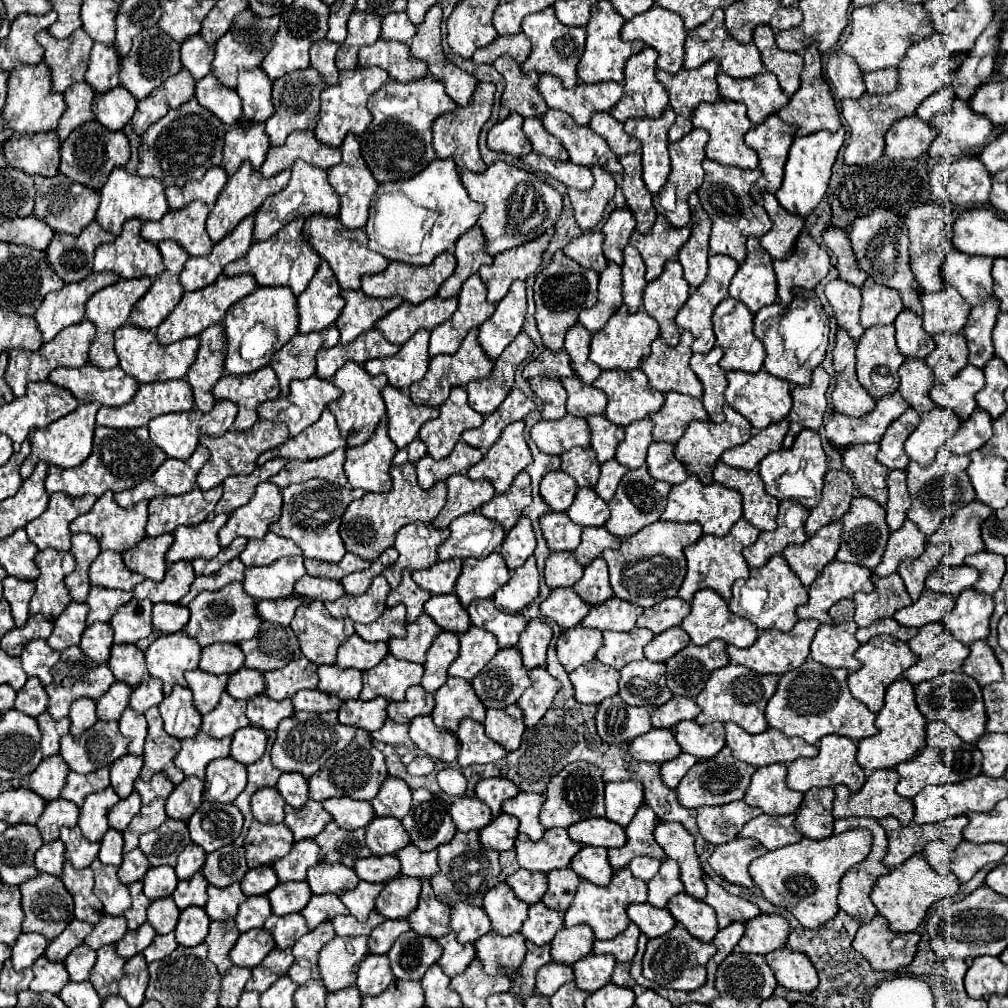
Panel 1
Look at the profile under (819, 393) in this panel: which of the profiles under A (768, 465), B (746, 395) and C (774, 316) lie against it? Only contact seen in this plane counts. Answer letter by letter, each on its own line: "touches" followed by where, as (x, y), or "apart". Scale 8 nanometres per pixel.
A: touches (797, 435)
B: touches (792, 402)
C: touches (810, 380)

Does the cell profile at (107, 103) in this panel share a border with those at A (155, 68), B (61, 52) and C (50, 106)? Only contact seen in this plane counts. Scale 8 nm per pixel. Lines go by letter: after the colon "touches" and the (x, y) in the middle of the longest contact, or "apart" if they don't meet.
A: touches (129, 91)
B: apart
C: apart

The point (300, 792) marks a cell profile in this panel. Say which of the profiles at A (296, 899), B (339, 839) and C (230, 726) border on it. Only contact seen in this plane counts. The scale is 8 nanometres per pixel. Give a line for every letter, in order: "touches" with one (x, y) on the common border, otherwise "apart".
A: apart
B: apart
C: apart

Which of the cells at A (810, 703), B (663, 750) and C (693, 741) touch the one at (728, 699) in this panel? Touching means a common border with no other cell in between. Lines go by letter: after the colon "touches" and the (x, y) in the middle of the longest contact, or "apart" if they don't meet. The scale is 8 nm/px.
A: touches (769, 700)
B: apart
C: touches (710, 722)

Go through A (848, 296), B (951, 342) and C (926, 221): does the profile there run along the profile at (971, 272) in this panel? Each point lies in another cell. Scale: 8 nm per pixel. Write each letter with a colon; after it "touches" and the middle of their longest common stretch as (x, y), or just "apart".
A: apart
B: apart
C: touches (941, 264)

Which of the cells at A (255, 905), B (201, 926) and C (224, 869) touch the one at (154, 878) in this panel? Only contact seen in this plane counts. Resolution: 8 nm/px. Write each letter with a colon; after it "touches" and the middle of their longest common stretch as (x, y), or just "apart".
A: apart
B: apart
C: apart

